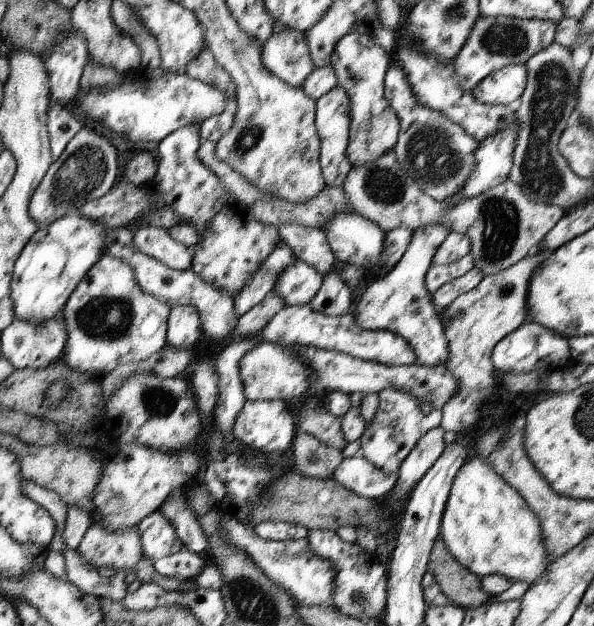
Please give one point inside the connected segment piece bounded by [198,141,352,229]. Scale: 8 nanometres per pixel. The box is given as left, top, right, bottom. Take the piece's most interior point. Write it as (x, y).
(268, 209)

